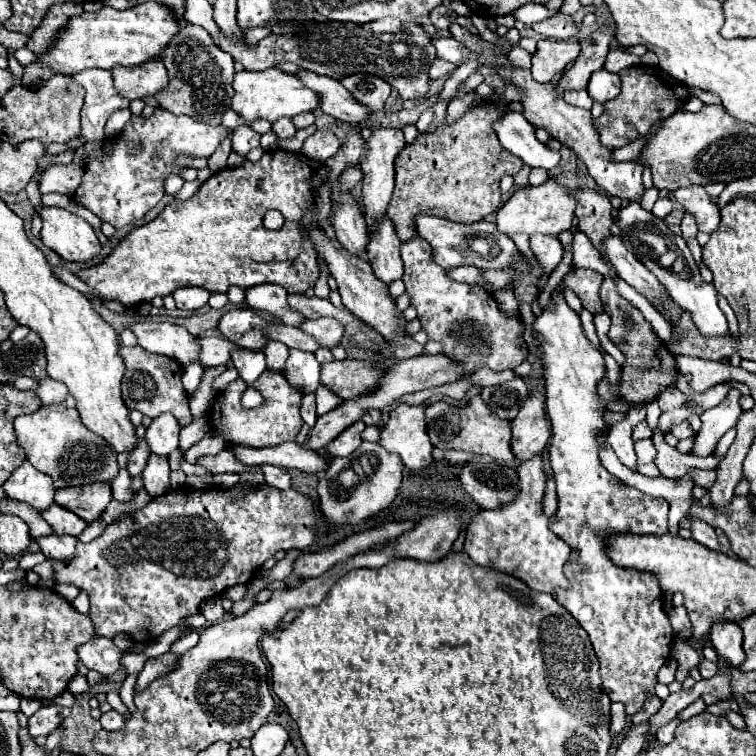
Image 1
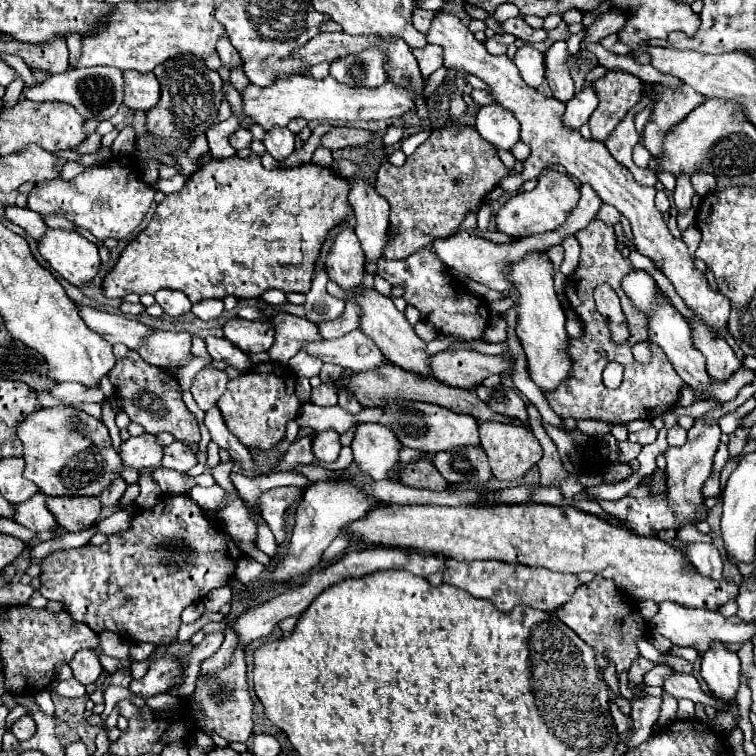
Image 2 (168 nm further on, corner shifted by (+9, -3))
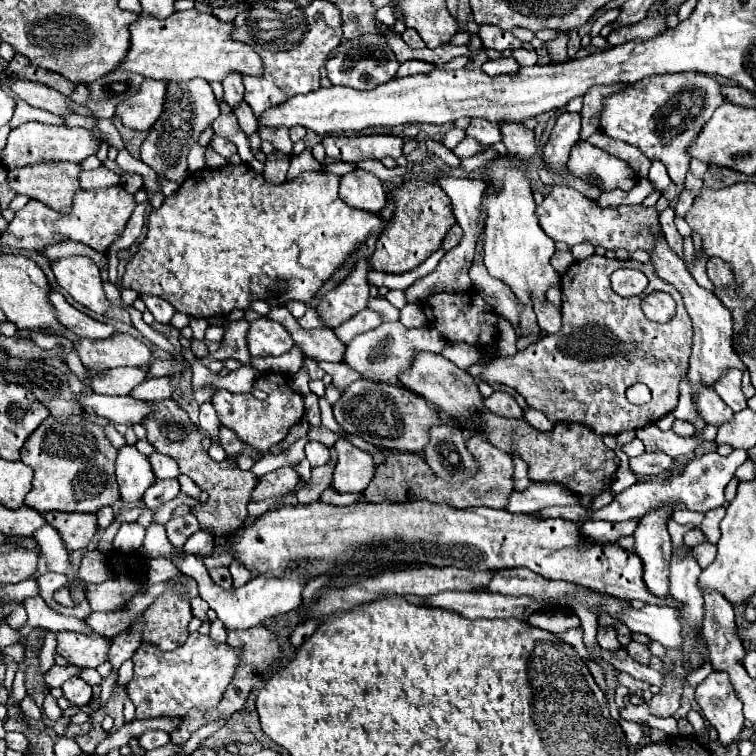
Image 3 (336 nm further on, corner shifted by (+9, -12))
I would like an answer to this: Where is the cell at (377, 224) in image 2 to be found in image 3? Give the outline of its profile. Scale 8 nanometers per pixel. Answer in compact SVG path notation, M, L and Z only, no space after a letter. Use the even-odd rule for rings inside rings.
M364 170L348 172L340 178L340 198L354 208L378 214L386 204L386 192L382 182Z

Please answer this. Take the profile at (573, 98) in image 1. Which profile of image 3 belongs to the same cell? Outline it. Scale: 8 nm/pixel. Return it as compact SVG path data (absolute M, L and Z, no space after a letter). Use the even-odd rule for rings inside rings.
M566 34L546 42L546 48L548 48L548 54L550 54L552 62L564 62L568 58L566 56L566 44L568 44L568 36Z

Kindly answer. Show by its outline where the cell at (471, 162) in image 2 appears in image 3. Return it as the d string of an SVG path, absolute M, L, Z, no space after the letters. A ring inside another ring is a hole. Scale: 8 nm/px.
M430 178L428 182L420 182L420 180L402 182L392 192L394 192L394 204L396 204L394 216L388 222L386 230L380 234L376 242L376 252L368 264L372 270L402 274L402 272L414 270L430 254L434 254L440 248L448 230L456 224L456 220L452 214L450 198L436 184L436 178Z

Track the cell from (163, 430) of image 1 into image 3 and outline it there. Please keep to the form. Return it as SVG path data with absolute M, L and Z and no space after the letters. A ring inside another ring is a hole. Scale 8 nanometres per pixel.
M124 446L118 450L116 478L120 488L120 498L124 502L138 502L156 476L150 472L150 462L134 446Z

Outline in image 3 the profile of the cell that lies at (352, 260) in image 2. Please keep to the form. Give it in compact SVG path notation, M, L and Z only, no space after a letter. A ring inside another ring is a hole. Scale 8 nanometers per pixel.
M360 260L350 276L318 302L316 312L326 328L336 328L368 306L368 264Z

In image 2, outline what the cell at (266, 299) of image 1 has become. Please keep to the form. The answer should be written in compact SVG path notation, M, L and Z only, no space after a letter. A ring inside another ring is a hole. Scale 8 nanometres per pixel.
M284 311L270 313L270 321L276 331L276 343L270 347L270 359L286 365L294 353L298 353L298 347L308 341L318 341L318 327L308 321L306 317L296 317Z

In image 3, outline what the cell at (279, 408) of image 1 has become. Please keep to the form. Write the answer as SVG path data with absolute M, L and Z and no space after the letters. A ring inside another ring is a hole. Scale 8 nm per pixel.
M264 374L262 380L254 382L256 390L262 390L262 400L254 394L254 392L246 392L246 394L232 394L228 390L216 390L212 404L218 412L220 422L234 430L244 444L260 450L260 452L268 452L272 446L280 444L288 430L298 424L304 416L304 396L294 392L290 388L290 382L284 374Z

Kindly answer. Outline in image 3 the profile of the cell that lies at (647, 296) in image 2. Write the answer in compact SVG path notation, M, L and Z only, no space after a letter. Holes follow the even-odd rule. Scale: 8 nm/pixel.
M700 388L698 394L698 410L706 424L710 426L722 426L732 420L734 412L720 400L720 396L714 392L714 388Z

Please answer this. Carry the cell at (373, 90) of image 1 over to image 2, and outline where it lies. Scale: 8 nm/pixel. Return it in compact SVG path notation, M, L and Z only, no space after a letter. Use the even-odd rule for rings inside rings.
M378 49L362 51L362 55L348 55L346 59L340 59L338 63L330 65L330 75L346 83L350 87L380 87L386 83L386 75L382 71L384 55Z

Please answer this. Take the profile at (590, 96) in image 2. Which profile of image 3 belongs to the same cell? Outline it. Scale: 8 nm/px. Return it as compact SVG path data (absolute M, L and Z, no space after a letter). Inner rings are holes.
M568 112L560 114L544 146L544 162L562 178L568 174L566 166L568 156L578 138L580 138L580 114L568 114Z

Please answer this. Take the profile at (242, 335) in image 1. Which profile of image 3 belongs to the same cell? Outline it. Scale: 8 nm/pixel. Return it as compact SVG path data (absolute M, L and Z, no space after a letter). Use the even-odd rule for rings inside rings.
M266 316L250 324L248 348L252 356L280 356L280 354L286 354L292 346L294 346L294 340L282 324Z

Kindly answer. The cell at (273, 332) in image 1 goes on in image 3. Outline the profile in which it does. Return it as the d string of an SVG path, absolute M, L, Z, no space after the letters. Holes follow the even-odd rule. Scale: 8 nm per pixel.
M382 322L378 328L368 330L356 336L346 346L344 362L354 368L362 378L374 382L390 382L396 380L400 372L408 370L418 352L434 352L440 354L446 346L446 340L436 328L422 326L422 328L406 328L402 322Z

